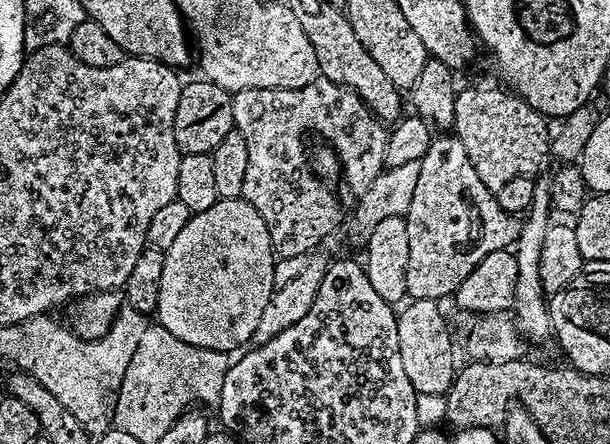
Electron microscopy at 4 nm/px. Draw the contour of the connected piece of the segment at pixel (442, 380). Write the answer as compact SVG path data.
M409 300L397 317L399 359L403 362L403 374L407 374L411 386L421 398L444 397L455 379L453 336L449 333L448 322L441 317L441 307L435 300Z

